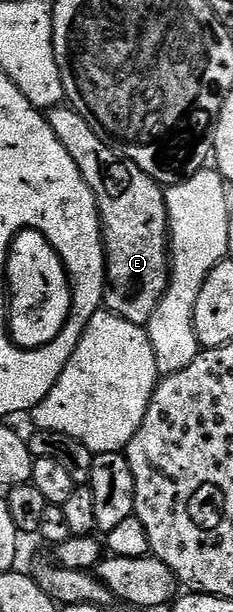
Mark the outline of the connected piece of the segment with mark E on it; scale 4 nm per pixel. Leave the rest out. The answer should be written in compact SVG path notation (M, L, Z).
M71 106L49 108L46 115L48 124L54 130L58 142L62 142L62 146L66 146L66 154L70 154L70 158L74 158L82 178L90 186L90 190L96 199L96 208L100 211L100 230L104 234L104 257L108 263L108 287L104 290L104 308L115 314L118 318L126 318L126 322L147 326L154 314L154 310L160 305L164 291L168 289L168 277L170 275L170 241L168 239L168 211L164 201L165 189L157 184L156 181L150 179L141 168L134 166L134 162L130 162L126 157L117 154L113 148L106 146L106 142L102 142L102 138L98 138L98 134L94 134L94 130L90 130L90 122L86 122L86 118L82 118L82 114L78 114Z

